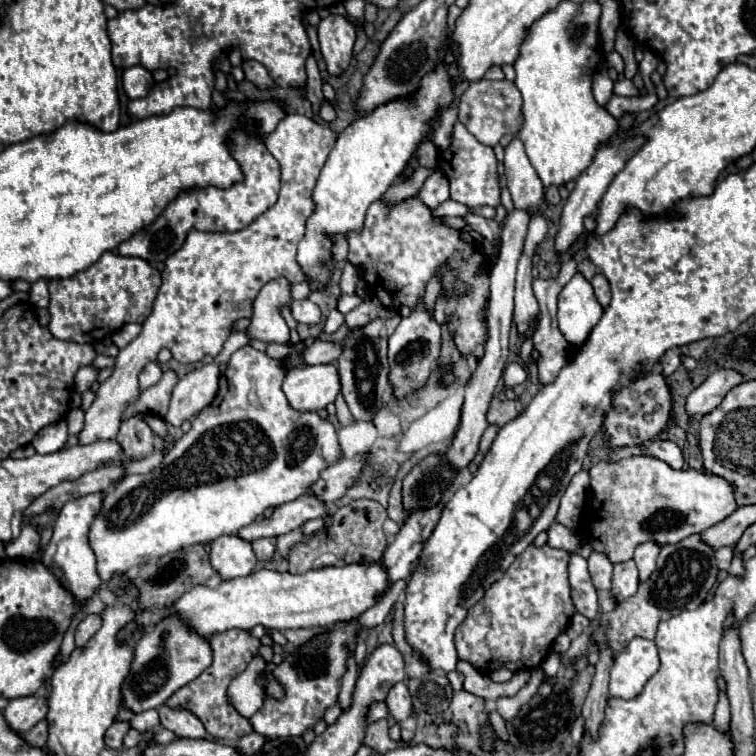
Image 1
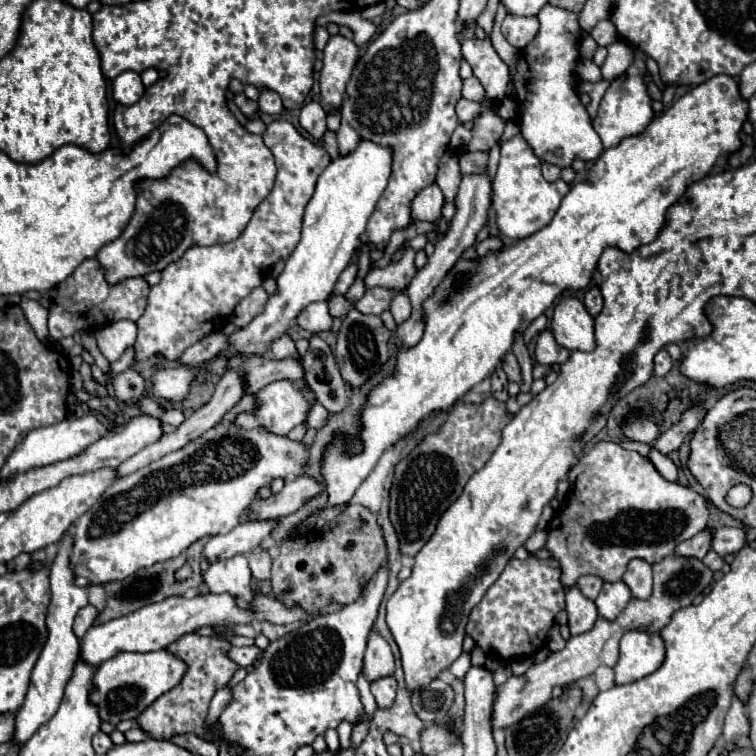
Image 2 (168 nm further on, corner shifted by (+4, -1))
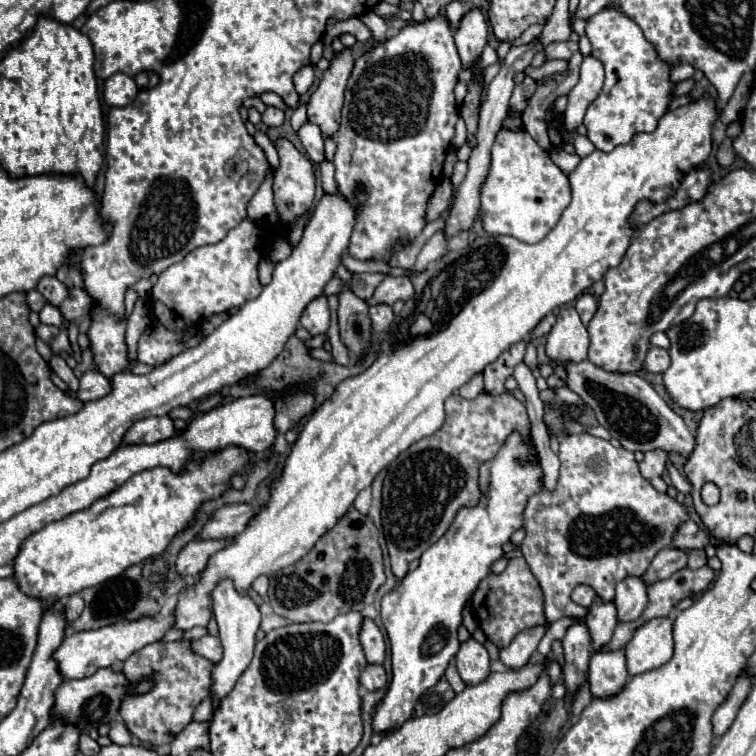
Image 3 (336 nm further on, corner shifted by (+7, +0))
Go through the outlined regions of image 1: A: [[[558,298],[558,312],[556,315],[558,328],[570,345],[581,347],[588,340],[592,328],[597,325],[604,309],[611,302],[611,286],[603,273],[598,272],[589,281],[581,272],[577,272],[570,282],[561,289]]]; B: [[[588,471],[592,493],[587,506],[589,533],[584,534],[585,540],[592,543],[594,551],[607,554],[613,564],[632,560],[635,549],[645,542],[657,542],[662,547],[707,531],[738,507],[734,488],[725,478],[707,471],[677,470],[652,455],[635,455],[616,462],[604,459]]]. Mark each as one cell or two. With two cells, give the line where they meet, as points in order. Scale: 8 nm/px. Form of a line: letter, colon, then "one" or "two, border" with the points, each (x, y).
A: two, border (590, 281), (595, 299), (603, 309)
B: one

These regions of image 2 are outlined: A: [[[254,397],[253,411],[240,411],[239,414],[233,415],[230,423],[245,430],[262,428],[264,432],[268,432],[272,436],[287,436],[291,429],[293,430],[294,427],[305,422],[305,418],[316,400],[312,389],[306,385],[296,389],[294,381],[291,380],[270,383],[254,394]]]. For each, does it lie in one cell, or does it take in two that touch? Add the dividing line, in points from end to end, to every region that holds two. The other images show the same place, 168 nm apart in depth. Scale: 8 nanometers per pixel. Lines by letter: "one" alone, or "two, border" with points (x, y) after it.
A: one

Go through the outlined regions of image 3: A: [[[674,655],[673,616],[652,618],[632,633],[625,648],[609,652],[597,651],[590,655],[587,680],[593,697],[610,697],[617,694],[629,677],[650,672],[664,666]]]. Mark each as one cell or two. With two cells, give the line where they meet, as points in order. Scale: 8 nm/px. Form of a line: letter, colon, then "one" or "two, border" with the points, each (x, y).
A: two, border (623, 649), (625, 666), (629, 676)

